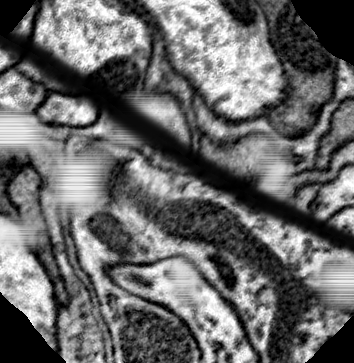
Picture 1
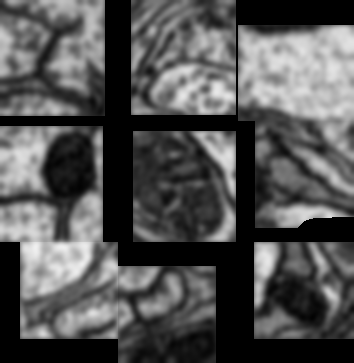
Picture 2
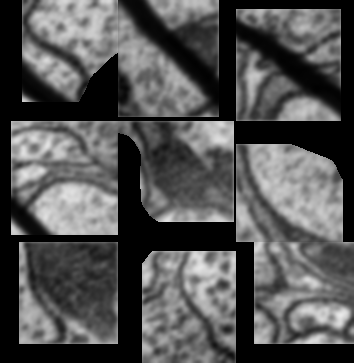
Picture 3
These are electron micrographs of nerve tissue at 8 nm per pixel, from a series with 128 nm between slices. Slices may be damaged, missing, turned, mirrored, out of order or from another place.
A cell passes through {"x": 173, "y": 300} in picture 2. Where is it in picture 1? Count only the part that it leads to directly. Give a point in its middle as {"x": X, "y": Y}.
{"x": 77, "y": 111}

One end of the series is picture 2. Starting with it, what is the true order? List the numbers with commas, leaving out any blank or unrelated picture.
2, 3, 1

